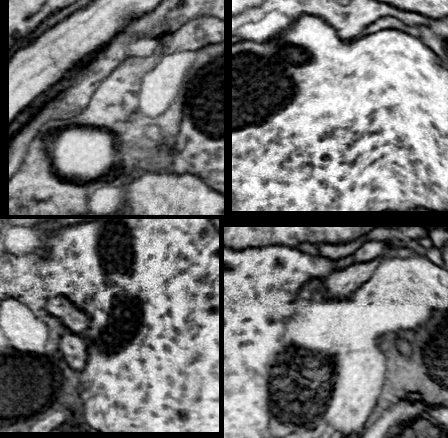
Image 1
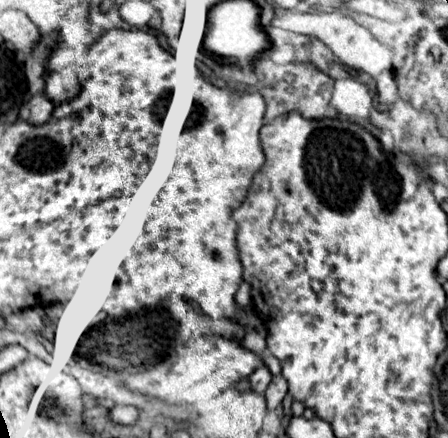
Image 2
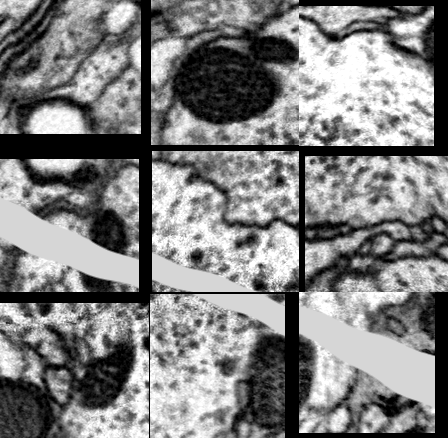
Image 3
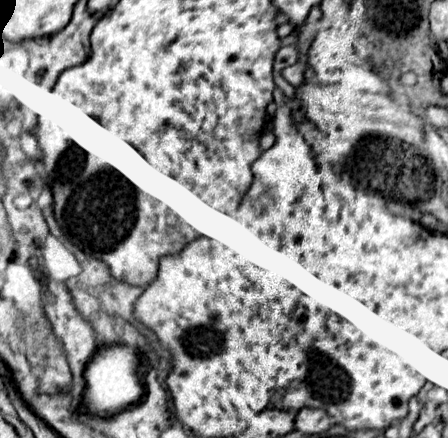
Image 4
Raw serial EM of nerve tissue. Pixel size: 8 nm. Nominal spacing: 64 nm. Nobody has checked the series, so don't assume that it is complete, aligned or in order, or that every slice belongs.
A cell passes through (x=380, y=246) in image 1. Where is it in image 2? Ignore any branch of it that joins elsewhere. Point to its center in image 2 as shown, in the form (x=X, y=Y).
(x=259, y=382)

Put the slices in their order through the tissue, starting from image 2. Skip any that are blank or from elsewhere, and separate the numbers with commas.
2, 4, 3, 1

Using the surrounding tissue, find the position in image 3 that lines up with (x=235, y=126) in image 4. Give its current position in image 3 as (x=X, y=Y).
(x=318, y=196)

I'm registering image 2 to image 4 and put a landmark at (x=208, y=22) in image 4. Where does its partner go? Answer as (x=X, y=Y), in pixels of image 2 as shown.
(x=358, y=367)

